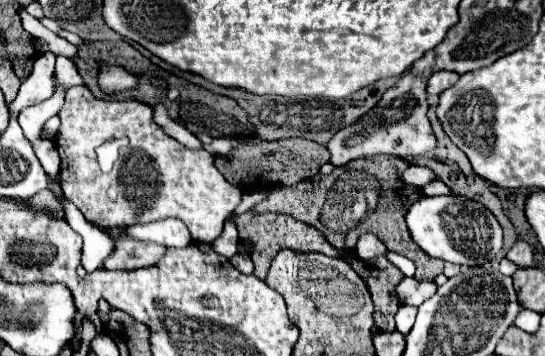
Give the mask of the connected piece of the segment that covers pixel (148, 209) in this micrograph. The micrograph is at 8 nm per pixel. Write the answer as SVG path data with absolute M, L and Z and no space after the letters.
M74 86L66 92L66 104L58 116L62 120L56 136L62 158L62 192L72 204L76 204L76 208L80 208L88 222L104 230L128 228L138 222L148 224L164 218L178 218L188 226L194 242L210 244L220 236L224 220L242 202L242 190L218 172L214 156L206 150L190 150L168 136L164 128L156 124L154 110L148 104L136 100L100 100L88 90L88 86Z

